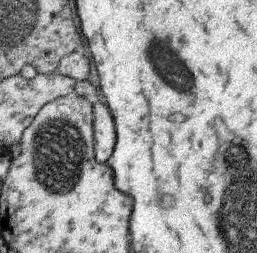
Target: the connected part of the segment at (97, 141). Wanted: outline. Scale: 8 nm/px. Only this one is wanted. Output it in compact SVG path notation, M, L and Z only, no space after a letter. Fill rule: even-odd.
M96 102L96 104L91 104L91 109L94 156L99 163L104 163L112 152L112 146L114 146L112 120L110 120L110 112L104 104Z

